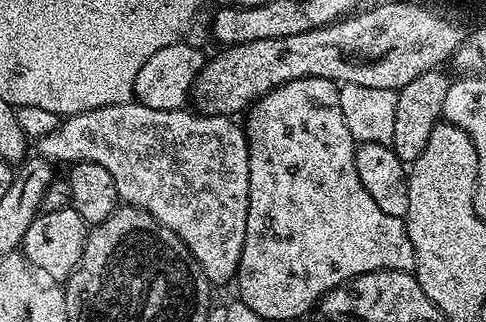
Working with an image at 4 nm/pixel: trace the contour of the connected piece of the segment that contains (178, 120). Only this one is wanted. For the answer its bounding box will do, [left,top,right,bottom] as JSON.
[36,102,249,285]

